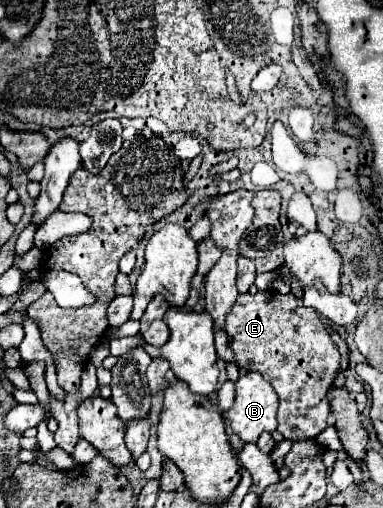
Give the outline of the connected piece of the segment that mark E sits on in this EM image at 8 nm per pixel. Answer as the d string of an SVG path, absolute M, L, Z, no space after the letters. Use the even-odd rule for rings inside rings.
M276 290L256 292L256 294L240 294L232 312L226 318L228 344L236 354L236 364L246 368L248 372L260 372L274 388L280 398L278 408L278 432L286 440L312 440L322 430L326 430L326 418L330 414L328 390L334 384L334 378L340 370L340 352L332 342L326 326L320 322L318 314L312 308L306 308L302 300L294 294L280 294Z

